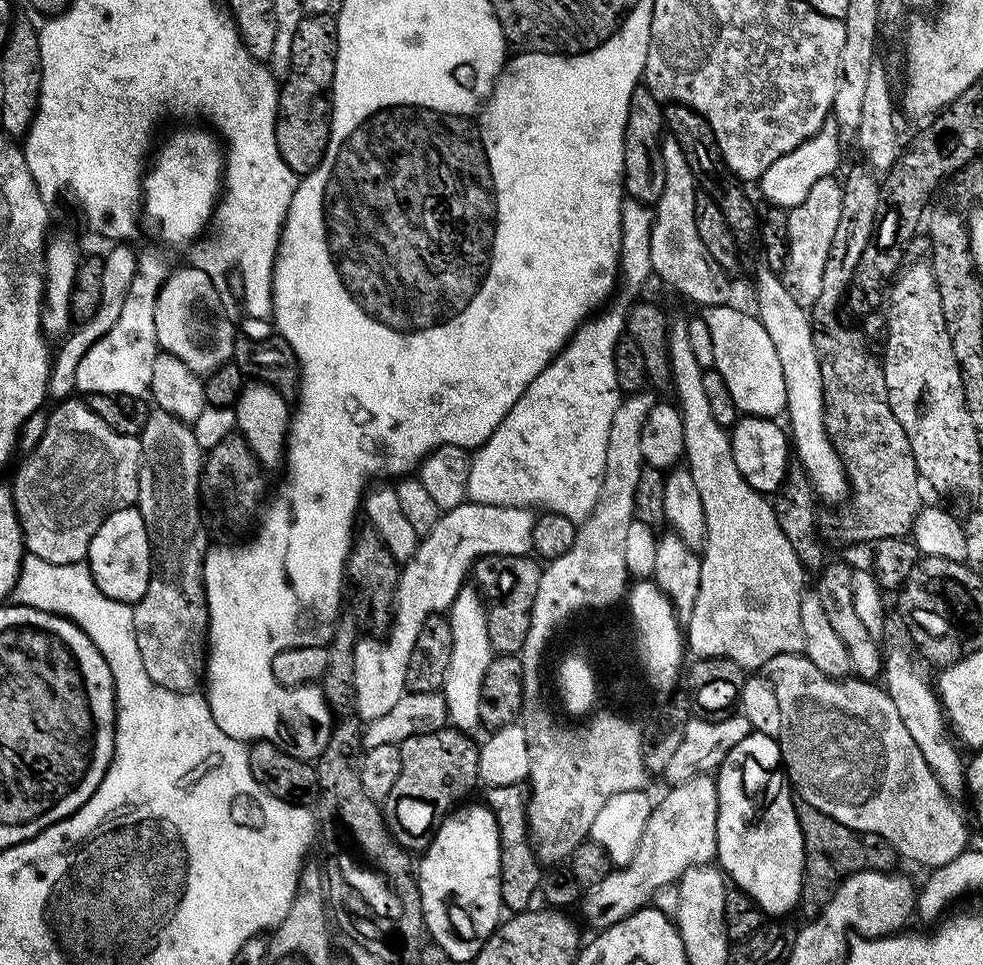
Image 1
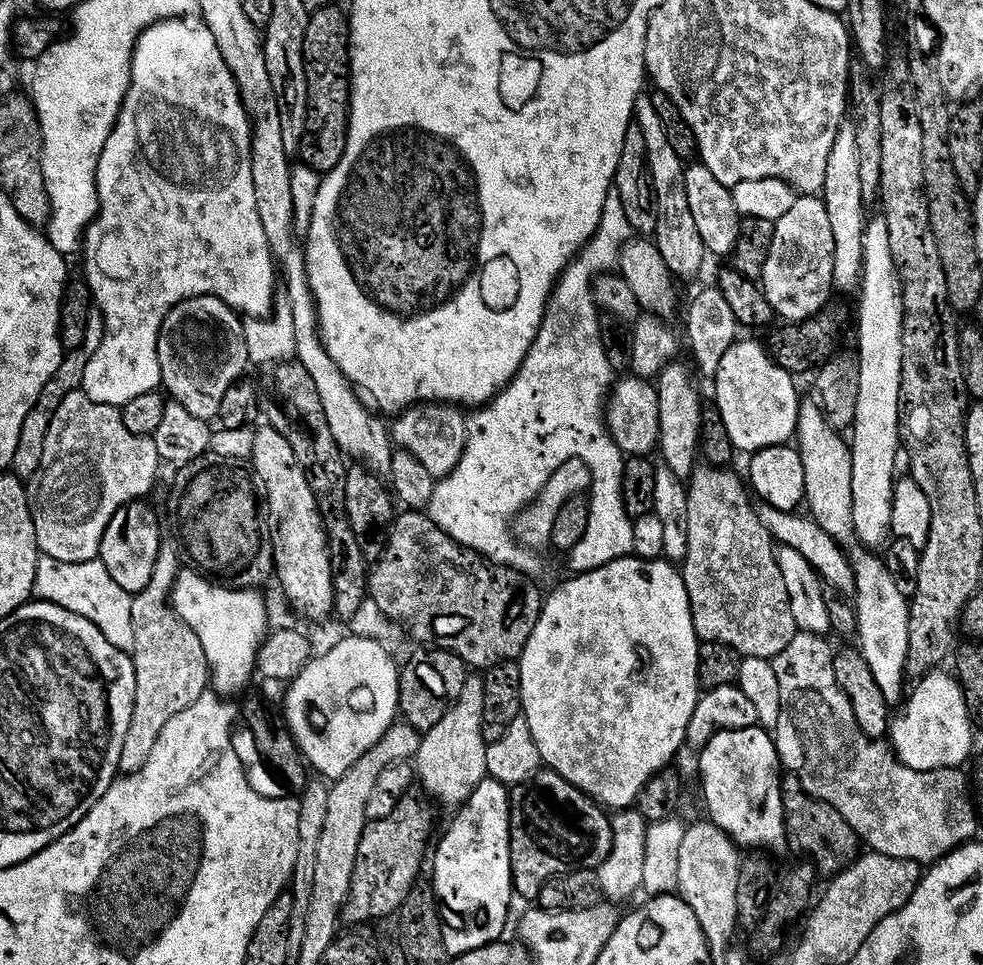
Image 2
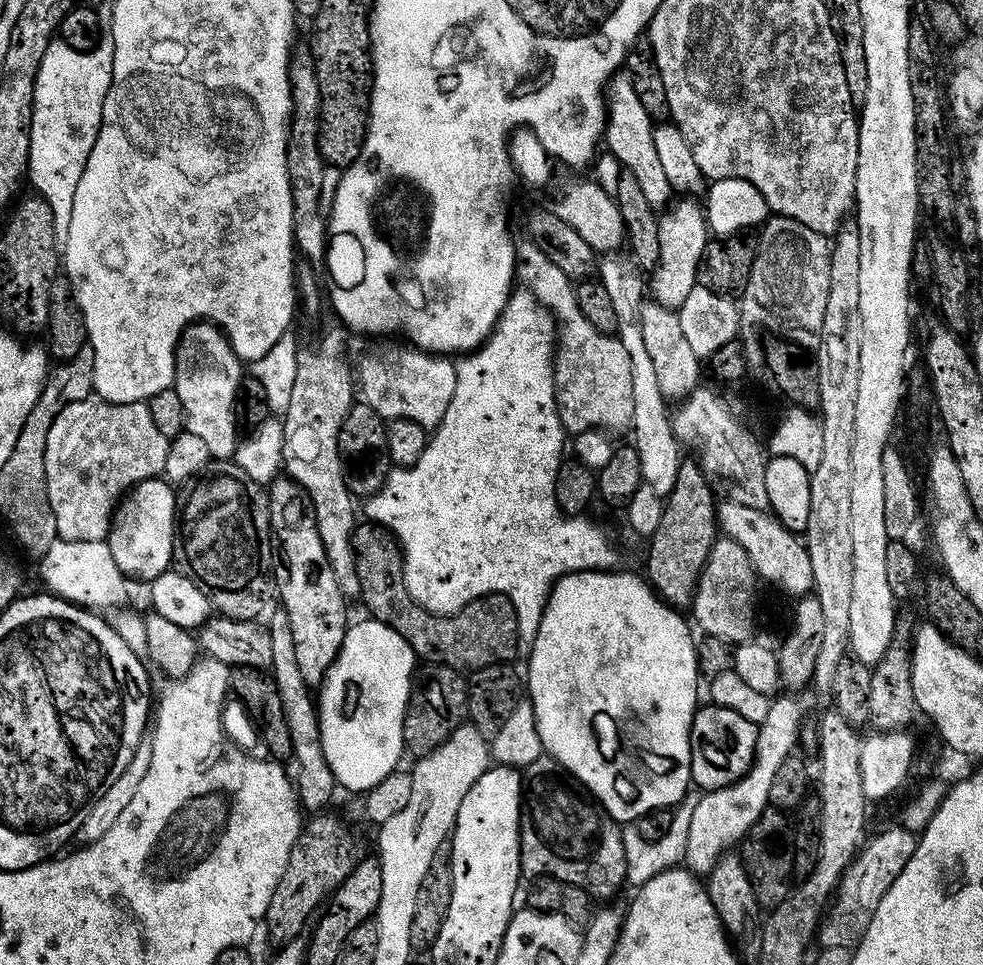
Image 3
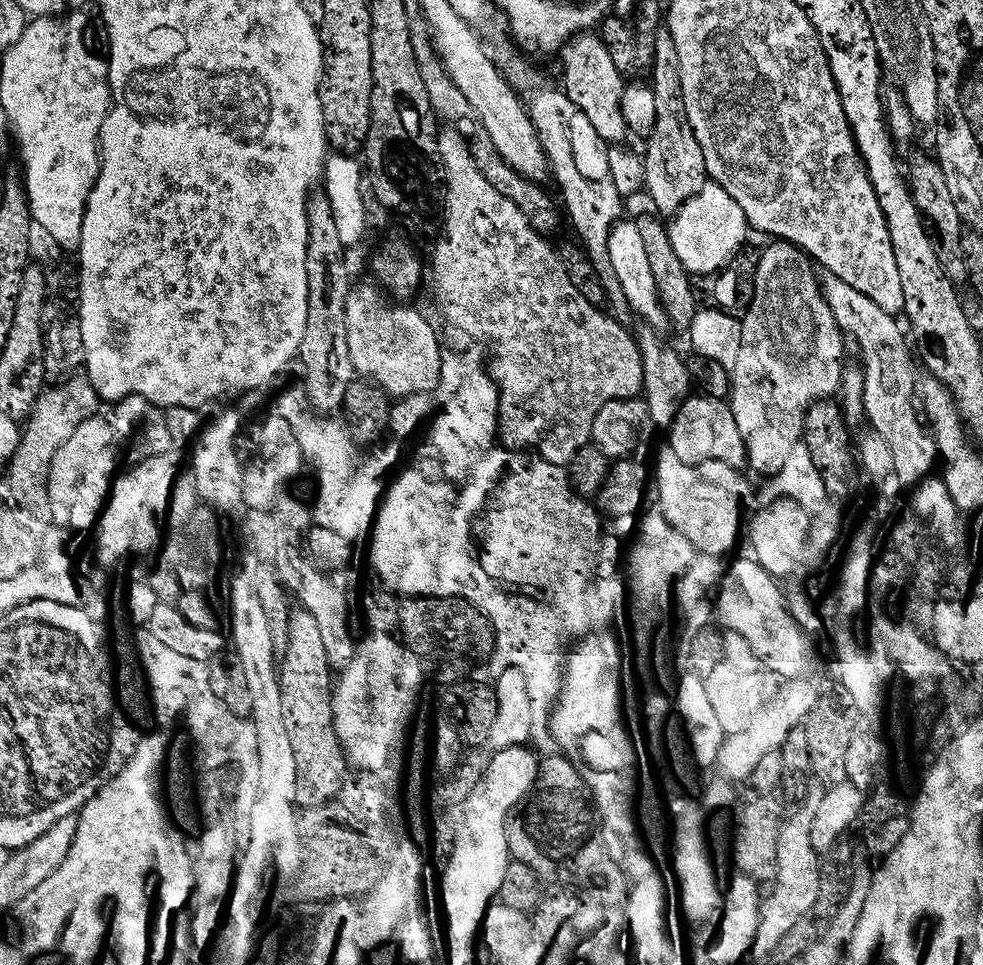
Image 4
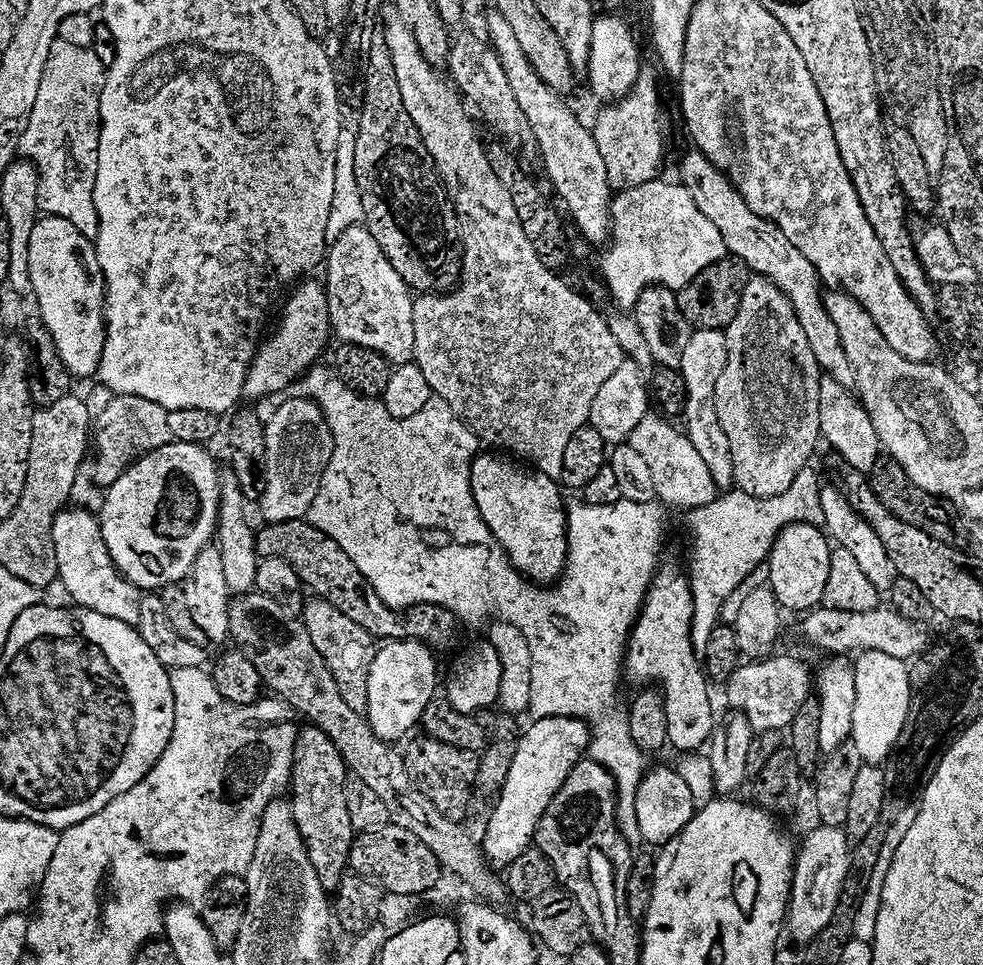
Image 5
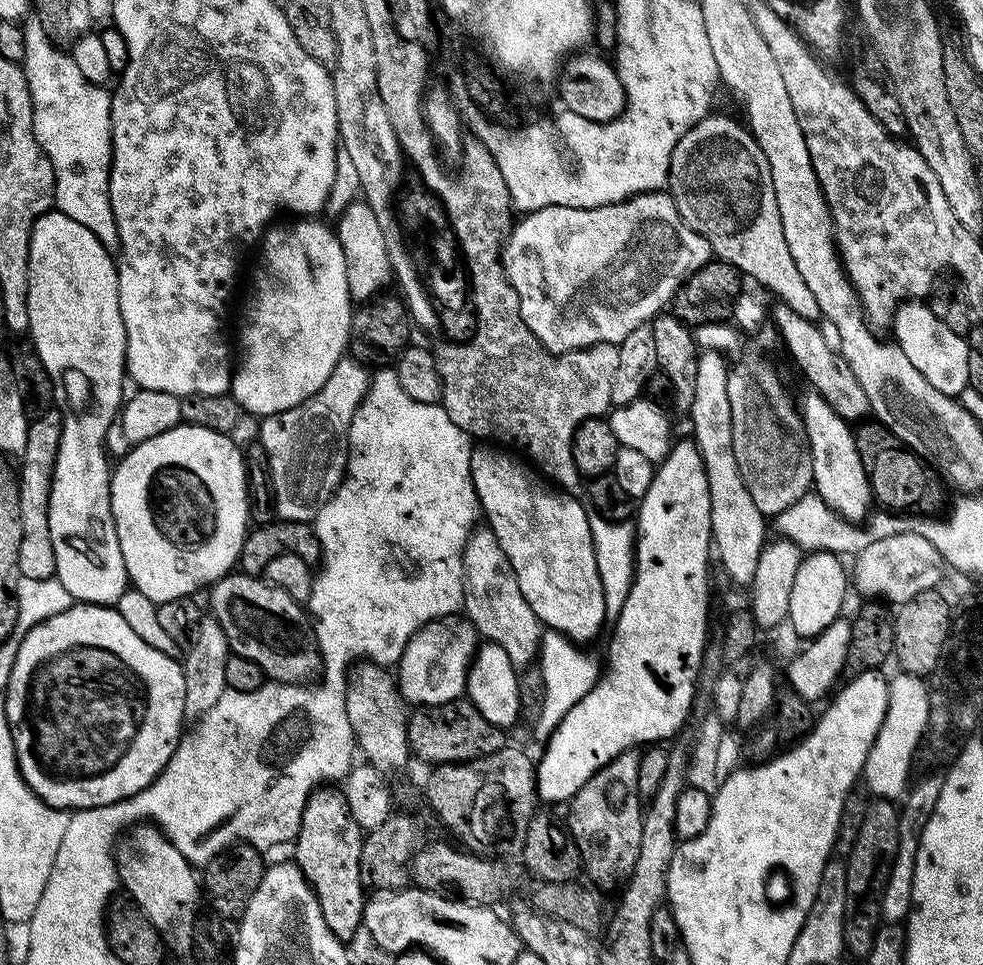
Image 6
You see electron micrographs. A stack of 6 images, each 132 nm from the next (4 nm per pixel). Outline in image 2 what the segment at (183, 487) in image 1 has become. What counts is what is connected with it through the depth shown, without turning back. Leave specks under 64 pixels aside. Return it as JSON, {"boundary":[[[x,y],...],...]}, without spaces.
{"boundary":[[[168,538],[161,539],[158,558],[154,558],[154,570],[150,570],[150,582],[146,582],[146,586],[142,586],[142,590],[132,597],[130,622],[134,622],[134,646],[130,655],[136,685],[134,686],[134,710],[130,714],[130,726],[126,726],[126,742],[122,742],[120,755],[120,772],[124,774],[136,772],[144,765],[146,754],[150,754],[151,747],[158,740],[162,726],[166,726],[166,722],[170,722],[174,714],[186,710],[186,706],[193,704],[210,684],[206,650],[202,650],[202,642],[198,642],[198,634],[194,634],[194,630],[190,630],[186,622],[176,617],[176,612],[170,603],[172,587],[181,567],[182,556],[177,545],[173,541],[171,544]]]}

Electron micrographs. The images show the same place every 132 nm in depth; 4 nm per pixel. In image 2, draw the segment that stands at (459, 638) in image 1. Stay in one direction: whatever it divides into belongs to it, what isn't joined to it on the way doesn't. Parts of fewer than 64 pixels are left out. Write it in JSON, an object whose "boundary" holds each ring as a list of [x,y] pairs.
{"boundary":[[[470,674],[459,694],[451,701],[442,718],[428,728],[413,757],[415,775],[425,790],[446,806],[457,807],[468,800],[478,782],[485,779],[487,744],[481,734],[484,679]]]}

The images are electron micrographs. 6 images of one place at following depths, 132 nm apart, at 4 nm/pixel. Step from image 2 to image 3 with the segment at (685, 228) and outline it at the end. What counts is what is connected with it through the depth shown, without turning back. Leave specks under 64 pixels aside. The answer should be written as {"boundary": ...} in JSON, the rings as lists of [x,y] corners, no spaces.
{"boundary":[[[627,71],[617,72],[606,89],[606,120],[610,136],[612,132],[610,148],[614,158],[618,158],[621,169],[634,174],[638,186],[642,186],[642,194],[646,194],[646,202],[650,202],[652,208],[663,209],[673,199],[674,191],[669,179],[666,178],[661,159],[658,158],[657,147],[654,146],[653,118],[646,114],[646,109],[643,108],[642,101],[634,90],[634,82],[630,82]]]}

